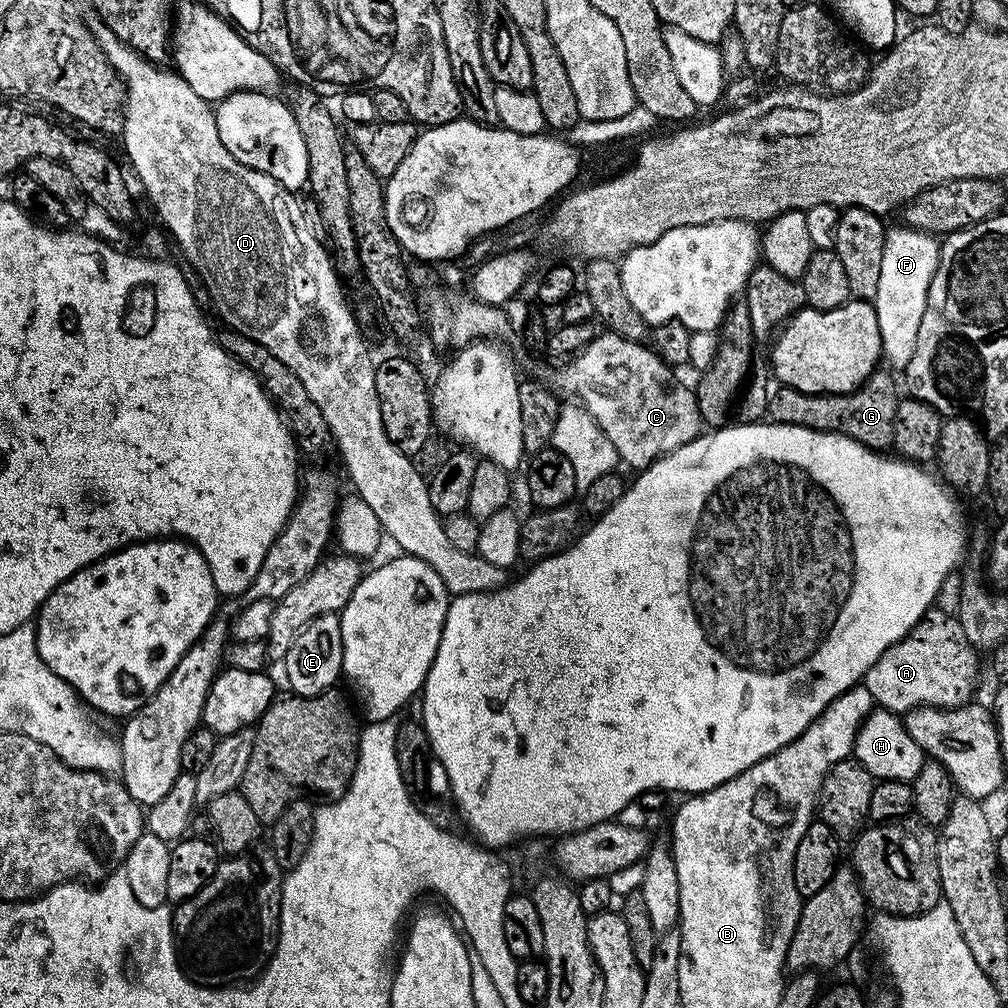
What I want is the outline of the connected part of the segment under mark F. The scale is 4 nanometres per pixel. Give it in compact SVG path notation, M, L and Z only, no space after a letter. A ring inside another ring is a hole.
M889 227L884 237L882 275L878 282L878 294L874 301L874 307L878 314L878 330L882 334L882 360L892 370L907 369L910 358L914 358L914 346L918 346L918 326L922 326L922 314L926 310L930 282L938 270L941 246L941 241L935 235L919 232L916 228L899 227Z

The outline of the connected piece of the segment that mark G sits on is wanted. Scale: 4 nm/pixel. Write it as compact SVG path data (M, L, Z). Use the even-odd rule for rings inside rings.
M877 370L857 391L843 394L813 394L783 386L777 387L777 392L775 389L768 398L767 419L774 424L797 424L803 428L835 430L866 448L891 449L894 414L901 402L901 397L896 396L896 384L891 375L893 376L891 371Z

